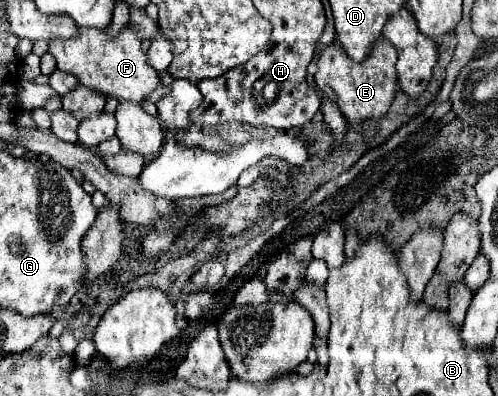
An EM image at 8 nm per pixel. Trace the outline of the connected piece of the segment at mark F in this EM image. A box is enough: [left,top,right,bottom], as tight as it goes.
[49,23,161,103]

